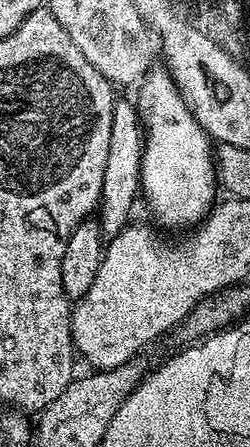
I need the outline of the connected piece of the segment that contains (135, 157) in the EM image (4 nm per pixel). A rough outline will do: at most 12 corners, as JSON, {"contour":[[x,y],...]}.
{"contour":[[115,99],[96,219],[106,238],[140,200],[144,133],[135,101]]}

